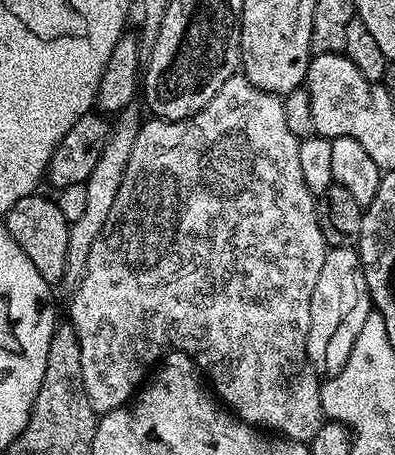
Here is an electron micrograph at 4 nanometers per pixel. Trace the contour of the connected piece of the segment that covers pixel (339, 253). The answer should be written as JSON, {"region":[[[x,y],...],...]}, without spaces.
{"region":[[[356,247],[329,248],[323,258],[323,270],[319,270],[319,279],[315,282],[315,294],[311,294],[311,326],[305,347],[309,365],[318,377],[334,376],[347,366],[351,346],[355,346],[355,338],[359,338],[359,330],[363,330],[363,322],[367,322],[374,308],[361,253]]]}

